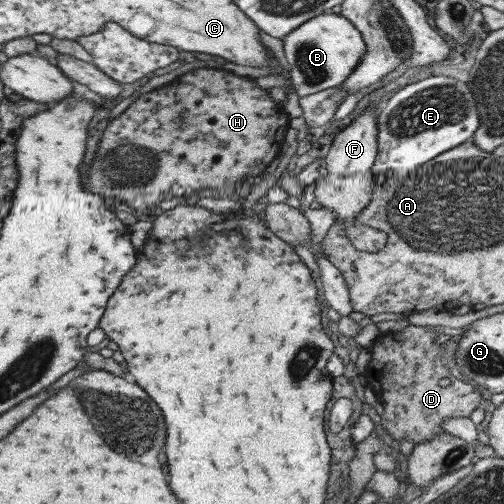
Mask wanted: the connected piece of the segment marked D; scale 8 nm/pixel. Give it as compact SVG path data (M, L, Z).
M404 323L402 330L399 330L399 332L379 333L370 346L371 360L369 360L369 363L363 371L363 378L366 383L371 384L371 389L375 392L375 396L379 396L379 400L383 400L383 414L380 415L381 422L379 426L385 429L385 433L394 437L395 440L400 441L405 437L407 440L412 440L414 445L419 444L419 442L427 442L427 440L431 440L431 438L435 438L435 436L444 432L441 428L444 418L468 417L469 414L479 406L479 402L481 402L481 392L477 387L452 377L451 374L447 372L447 368L443 367L441 358L443 358L445 350L443 350L441 344L435 343L435 336L434 330L431 330L431 328L427 326L409 326Z

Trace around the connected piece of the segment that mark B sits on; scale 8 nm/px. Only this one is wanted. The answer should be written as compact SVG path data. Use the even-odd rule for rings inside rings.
M328 12L303 22L280 40L283 58L289 66L289 80L299 98L339 86L365 53L365 42L359 30L343 16Z

